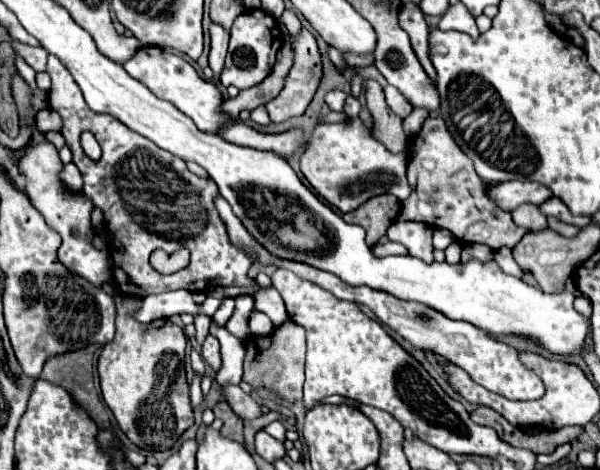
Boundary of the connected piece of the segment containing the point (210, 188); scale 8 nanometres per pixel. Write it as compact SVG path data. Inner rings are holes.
M49 55L47 59L47 73L51 75L51 91L47 95L47 101L49 107L63 119L61 133L73 153L73 163L83 175L83 193L95 203L95 207L103 209L107 229L113 233L111 257L115 265L113 279L117 283L117 291L121 295L147 297L173 289L203 291L209 287L231 285L251 287L255 307L267 313L275 327L281 325L289 317L285 311L285 303L273 287L261 287L247 275L251 257L231 245L225 225L215 211L215 181L197 177L179 157L155 147L155 143L131 131L127 125L119 123L119 119L91 111L79 87L75 85L75 79L71 77L71 73L67 73L63 63L55 55ZM83 131L91 131L99 141L103 149L103 157L99 161L93 161L83 153L79 145L79 135ZM181 247L187 247L191 251L191 263L185 269L173 275L163 275L151 267L149 255L153 249L177 251Z

